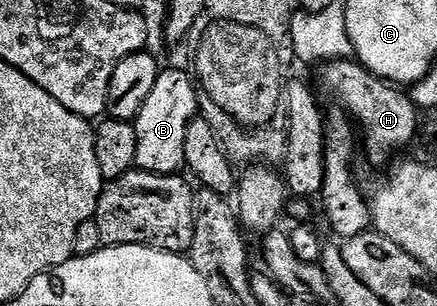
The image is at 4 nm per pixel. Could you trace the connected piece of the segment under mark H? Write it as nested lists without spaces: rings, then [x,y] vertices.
[[[353,59],[330,60],[323,65],[324,84],[340,99],[340,104],[360,123],[364,148],[372,156],[388,156],[404,148],[420,128],[420,116],[411,95],[403,87],[381,80]]]

